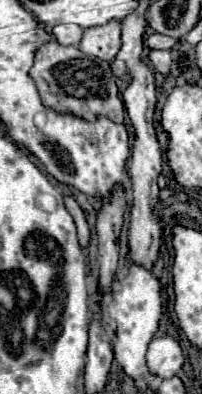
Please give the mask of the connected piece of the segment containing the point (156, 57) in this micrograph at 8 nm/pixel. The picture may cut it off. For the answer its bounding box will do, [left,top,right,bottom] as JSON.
[148,51,174,75]

